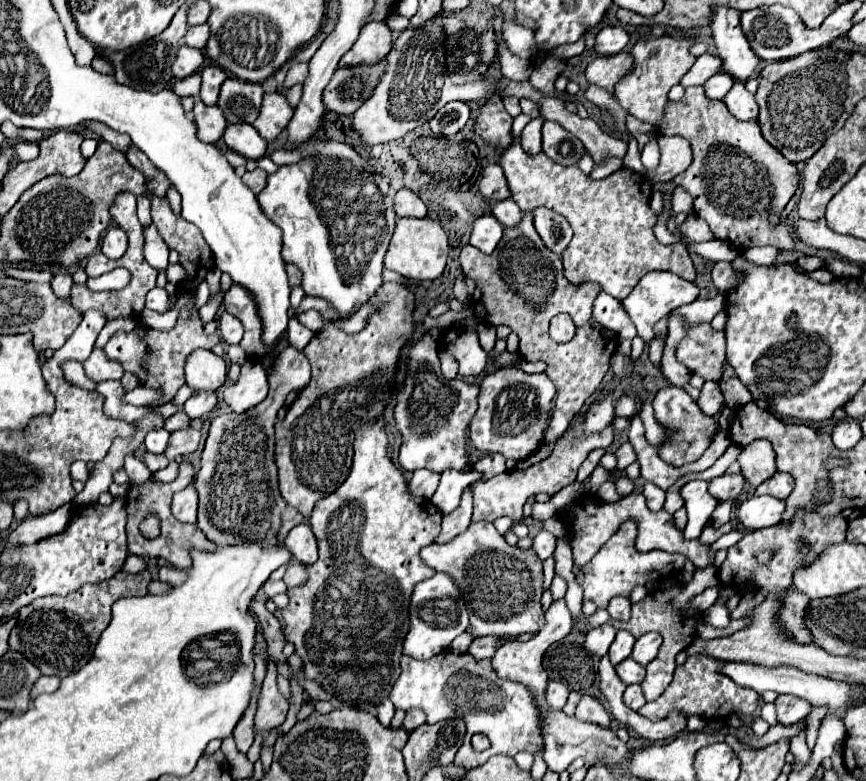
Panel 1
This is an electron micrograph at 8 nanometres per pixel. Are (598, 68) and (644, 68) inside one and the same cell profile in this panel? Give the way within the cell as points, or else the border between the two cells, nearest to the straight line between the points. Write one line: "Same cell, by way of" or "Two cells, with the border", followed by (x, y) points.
Two cells, with the border (614, 95), (615, 85), (624, 77), (624, 74), (628, 74), (630, 70), (634, 69), (634, 57), (630, 52)

